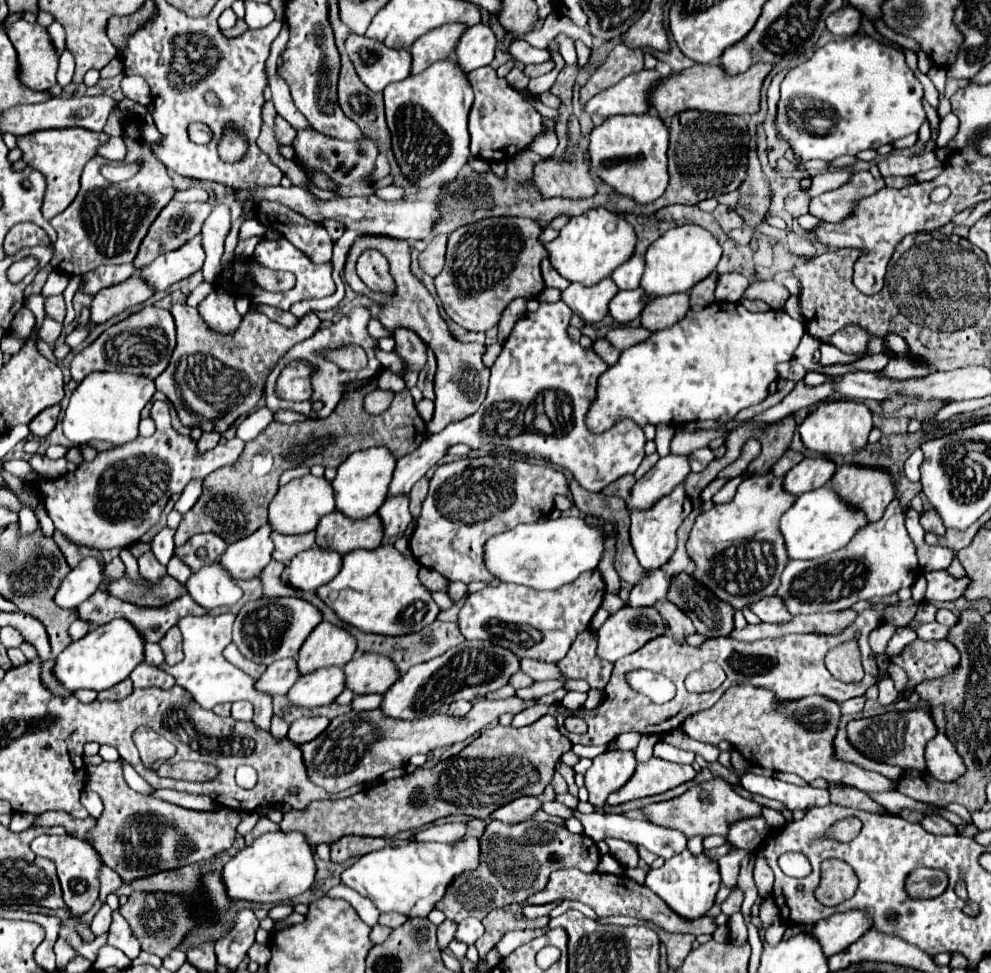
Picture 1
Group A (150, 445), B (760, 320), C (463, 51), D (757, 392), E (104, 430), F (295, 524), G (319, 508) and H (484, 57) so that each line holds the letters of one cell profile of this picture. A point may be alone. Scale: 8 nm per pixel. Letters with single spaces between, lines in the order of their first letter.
A
B D
C H
E
F G

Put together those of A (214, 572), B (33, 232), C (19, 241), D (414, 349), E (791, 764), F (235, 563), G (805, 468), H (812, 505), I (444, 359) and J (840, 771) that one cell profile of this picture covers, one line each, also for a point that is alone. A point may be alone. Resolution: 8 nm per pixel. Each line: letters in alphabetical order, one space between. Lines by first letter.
A
B C
D
E J
F
G
H
I

